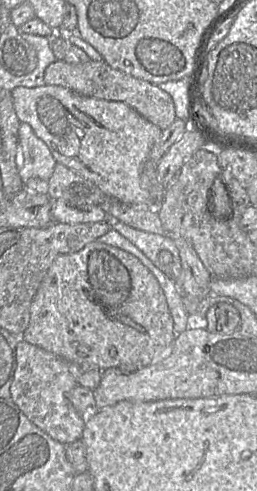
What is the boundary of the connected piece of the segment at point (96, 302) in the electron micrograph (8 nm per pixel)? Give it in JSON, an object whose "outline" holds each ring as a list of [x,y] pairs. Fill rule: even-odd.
{"outline":[[[99,240],[88,243],[78,252],[59,255],[54,260],[32,300],[29,325],[21,335],[21,339],[26,342],[55,354],[71,365],[96,367],[101,371],[108,368],[133,371],[154,364],[171,352],[176,337],[177,333],[174,331],[174,322],[168,308],[166,297],[155,276],[141,261],[129,252],[101,243]]]}

